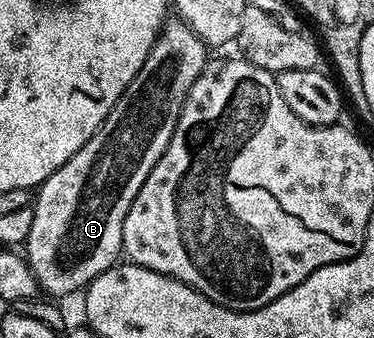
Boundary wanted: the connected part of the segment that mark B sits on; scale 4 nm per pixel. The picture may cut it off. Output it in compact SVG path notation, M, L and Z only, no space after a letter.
M182 20L174 21L168 21L160 30L159 38L153 44L145 64L141 64L129 88L125 88L117 104L113 104L101 128L97 128L94 136L66 164L57 168L53 176L45 179L34 195L33 228L29 228L25 243L25 259L36 278L38 289L44 295L71 294L79 289L82 291L91 285L93 279L101 276L101 272L120 261L123 254L123 225L129 204L133 204L141 184L145 184L145 176L149 176L153 164L157 164L165 152L189 88L193 88L197 76L201 76L209 64L209 47Z

